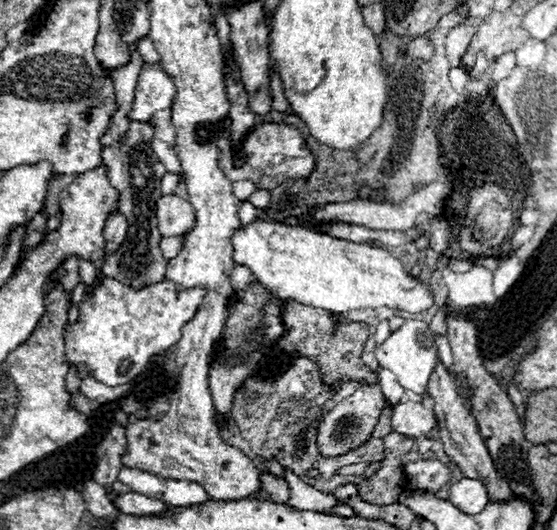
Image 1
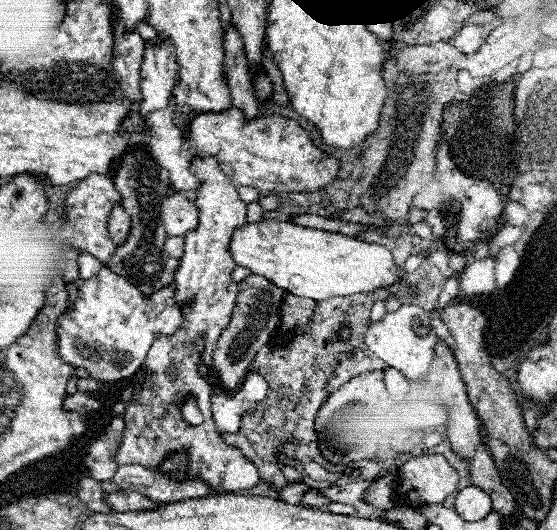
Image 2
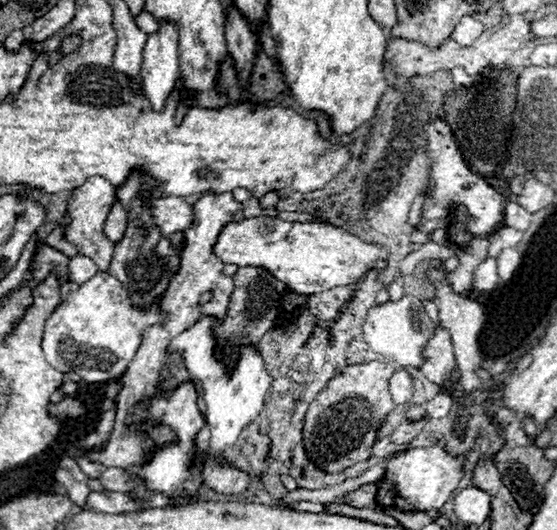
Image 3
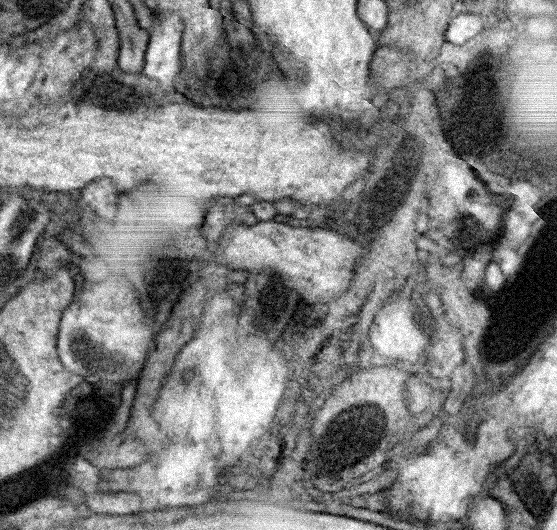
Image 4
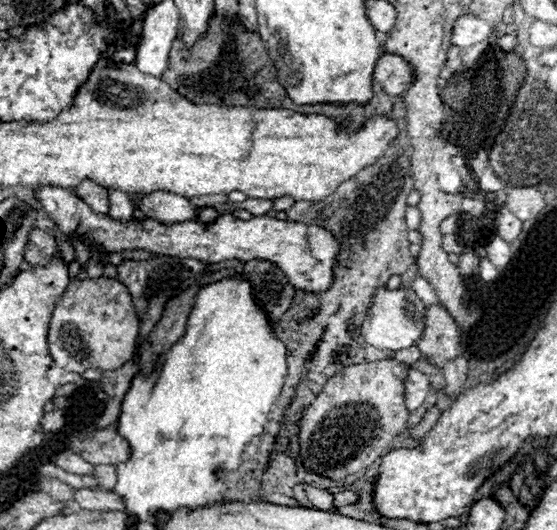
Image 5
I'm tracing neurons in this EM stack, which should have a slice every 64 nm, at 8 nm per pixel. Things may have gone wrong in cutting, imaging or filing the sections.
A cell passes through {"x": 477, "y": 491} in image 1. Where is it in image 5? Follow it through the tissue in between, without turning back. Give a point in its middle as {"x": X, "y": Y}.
{"x": 486, "y": 517}

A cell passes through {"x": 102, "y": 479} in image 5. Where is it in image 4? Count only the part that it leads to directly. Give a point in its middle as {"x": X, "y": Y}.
{"x": 120, "y": 478}

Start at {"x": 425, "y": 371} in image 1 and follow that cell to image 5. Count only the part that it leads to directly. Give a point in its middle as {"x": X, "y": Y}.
{"x": 396, "y": 319}

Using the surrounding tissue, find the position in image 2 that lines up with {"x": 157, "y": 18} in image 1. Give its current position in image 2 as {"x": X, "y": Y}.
{"x": 160, "y": 11}

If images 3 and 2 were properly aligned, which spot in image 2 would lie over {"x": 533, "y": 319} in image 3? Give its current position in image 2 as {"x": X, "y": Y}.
{"x": 533, "y": 316}

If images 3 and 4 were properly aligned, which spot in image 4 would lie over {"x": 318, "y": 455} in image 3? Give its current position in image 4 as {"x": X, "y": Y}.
{"x": 333, "y": 458}

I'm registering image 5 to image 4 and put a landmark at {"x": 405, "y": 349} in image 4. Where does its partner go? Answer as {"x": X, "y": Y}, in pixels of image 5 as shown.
{"x": 398, "y": 345}

